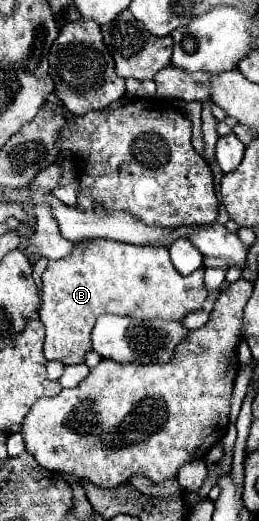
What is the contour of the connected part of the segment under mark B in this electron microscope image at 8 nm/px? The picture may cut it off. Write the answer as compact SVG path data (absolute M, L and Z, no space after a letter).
M80 241L76 243L74 251L60 259L48 261L46 271L42 275L42 305L40 305L40 321L46 327L46 341L44 341L44 355L48 361L60 361L64 365L80 365L88 351L92 351L90 331L94 321L104 315L122 315L134 319L148 319L160 317L164 321L180 321L182 309L202 309L202 303L208 295L202 279L202 271L194 275L182 277L170 263L170 255L166 247L136 247L126 243L112 243L112 241Z

